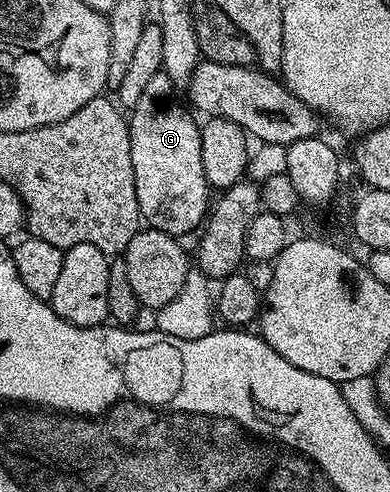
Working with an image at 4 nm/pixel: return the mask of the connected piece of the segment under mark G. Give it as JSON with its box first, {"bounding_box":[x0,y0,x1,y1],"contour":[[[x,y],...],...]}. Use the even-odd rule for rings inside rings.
{"bounding_box":[128,73,210,237],"contour":[[[165,73],[150,77],[146,89],[142,89],[142,97],[138,97],[138,105],[131,108],[128,124],[130,161],[134,165],[134,185],[138,193],[141,220],[148,227],[158,229],[162,233],[183,237],[193,234],[205,222],[210,211],[210,188],[206,181],[206,173],[202,169],[201,124],[195,123],[188,116],[189,108],[184,108],[176,100],[172,88],[174,82]]]}

